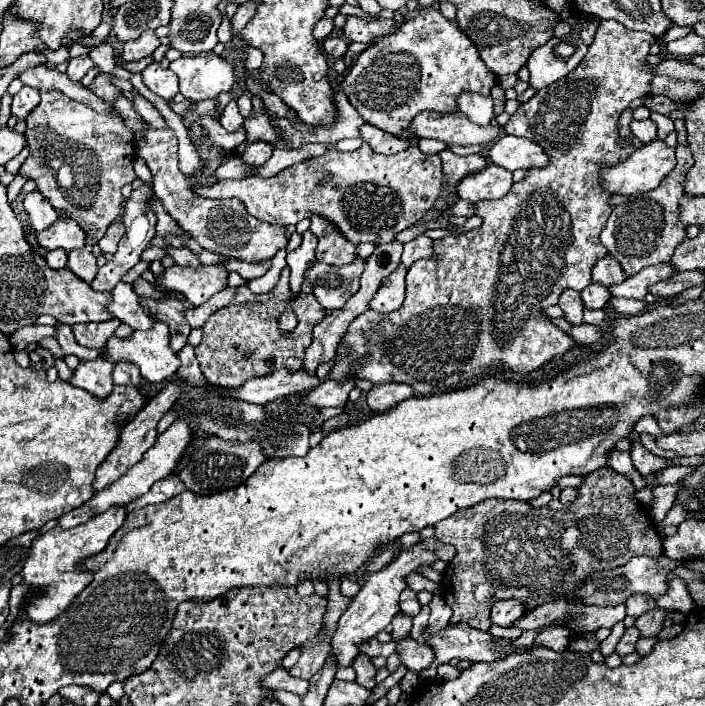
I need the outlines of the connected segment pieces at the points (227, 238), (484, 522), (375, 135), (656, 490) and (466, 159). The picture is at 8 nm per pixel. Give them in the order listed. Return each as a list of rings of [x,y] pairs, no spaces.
[[[147,126],[147,134],[141,140],[137,140],[137,156],[141,156],[147,162],[153,174],[153,192],[163,202],[163,208],[185,232],[189,232],[201,244],[203,250],[245,262],[261,262],[265,258],[273,258],[277,250],[287,246],[283,226],[261,222],[255,216],[247,214],[243,202],[239,202],[237,198],[193,198],[191,188],[187,184],[187,176],[177,168],[177,136],[171,128],[155,130]]]
[[[599,468],[585,478],[577,500],[561,510],[533,506],[531,502],[487,500],[467,510],[459,510],[459,514],[453,514],[451,518],[435,524],[435,538],[451,544],[457,552],[447,564],[441,580],[441,596],[453,610],[453,616],[459,616],[459,622],[467,622],[479,630],[489,630],[491,606],[501,600],[523,602],[525,614],[533,612],[529,610],[529,600],[537,600],[539,604],[557,600],[583,604],[579,602],[577,592],[589,574],[601,572],[605,568],[611,570],[625,566],[633,556],[641,554],[659,558],[659,554],[663,554],[661,540],[655,532],[653,520],[645,514],[641,504],[633,500],[633,492],[635,486],[625,474],[619,474],[611,468]]]
[[[371,124],[361,126],[361,138],[373,148],[373,152],[379,152],[379,154],[385,154],[385,156],[389,156],[393,152],[407,150],[413,144],[407,138],[395,138],[393,134],[385,132],[385,130],[379,130]]]
[[[671,484],[671,486],[653,486],[651,492],[653,492],[653,504],[651,504],[651,510],[653,510],[653,520],[659,522],[665,518],[665,514],[669,512],[669,508],[673,506],[675,502],[675,494],[679,490],[679,484]]]
[[[445,148],[439,152],[439,156],[443,160],[443,172],[451,178],[451,184],[457,184],[459,180],[463,180],[469,174],[477,174],[487,166],[485,156],[479,156],[479,154],[457,156],[455,152]]]

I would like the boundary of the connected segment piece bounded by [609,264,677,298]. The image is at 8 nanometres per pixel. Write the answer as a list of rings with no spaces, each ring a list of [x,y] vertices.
[[[655,264],[655,266],[643,268],[639,274],[627,278],[621,284],[611,286],[609,292],[613,296],[623,296],[623,298],[645,298],[653,284],[671,278],[671,274],[675,274],[675,272],[677,270],[671,264]]]

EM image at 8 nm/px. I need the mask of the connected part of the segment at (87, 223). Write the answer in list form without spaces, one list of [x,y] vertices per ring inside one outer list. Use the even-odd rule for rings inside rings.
[[[41,90],[39,94],[41,102],[27,116],[23,136],[29,144],[29,158],[19,168],[19,174],[33,180],[37,190],[57,212],[65,212],[89,232],[87,248],[77,252],[71,250],[67,268],[91,284],[97,274],[91,242],[95,238],[99,240],[107,226],[121,216],[125,204],[121,188],[137,180],[133,170],[135,138],[115,114],[99,114],[91,106],[71,100],[57,90]]]

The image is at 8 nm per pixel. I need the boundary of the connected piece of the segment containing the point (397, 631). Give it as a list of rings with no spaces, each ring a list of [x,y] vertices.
[[[397,614],[397,616],[393,618],[391,626],[393,626],[391,636],[393,636],[395,642],[399,642],[399,640],[407,638],[409,632],[411,632],[411,618],[407,618],[407,616],[403,616],[403,614]]]

